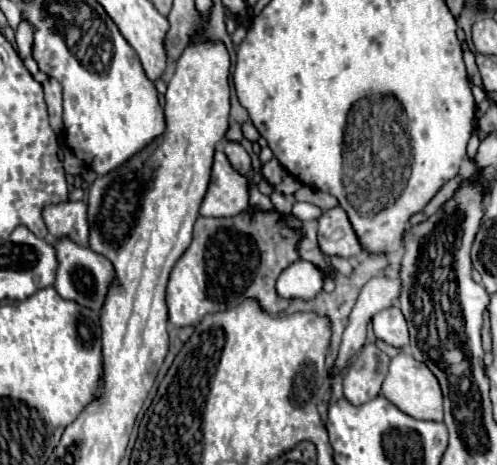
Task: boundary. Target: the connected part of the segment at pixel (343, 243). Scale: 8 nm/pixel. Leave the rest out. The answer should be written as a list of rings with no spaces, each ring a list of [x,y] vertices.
[[[333,207],[319,217],[319,245],[325,255],[355,257],[363,251],[347,213],[341,207]]]

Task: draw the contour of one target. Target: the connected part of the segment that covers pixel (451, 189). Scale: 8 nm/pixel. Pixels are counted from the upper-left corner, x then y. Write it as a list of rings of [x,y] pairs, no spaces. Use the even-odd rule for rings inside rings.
[[[455,177],[455,179],[451,179],[449,183],[445,183],[445,185],[437,191],[437,195],[425,205],[423,213],[425,213],[425,215],[433,215],[449,197],[453,197],[453,193],[455,193],[455,189],[461,185],[461,181],[463,181],[461,177]]]

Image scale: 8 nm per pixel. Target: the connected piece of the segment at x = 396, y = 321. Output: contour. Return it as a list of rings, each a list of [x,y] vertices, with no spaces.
[[[397,307],[383,309],[373,317],[373,333],[377,339],[381,339],[393,347],[409,345],[407,321],[405,321],[401,309],[397,309]]]

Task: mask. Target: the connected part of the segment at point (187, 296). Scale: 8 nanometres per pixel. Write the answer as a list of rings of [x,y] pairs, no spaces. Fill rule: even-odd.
[[[247,209],[235,217],[197,217],[195,229],[193,229],[193,241],[189,249],[181,255],[181,259],[175,263],[169,285],[167,285],[167,307],[169,307],[169,321],[175,327],[195,325],[199,323],[207,313],[217,313],[221,309],[229,309],[233,305],[239,305],[245,297],[255,297],[267,311],[281,313],[285,311],[293,299],[283,299],[275,293],[275,281],[287,265],[293,265],[299,261],[299,241],[303,239],[303,229],[293,229],[287,225],[285,217],[271,209],[271,211],[259,211],[259,209]]]

